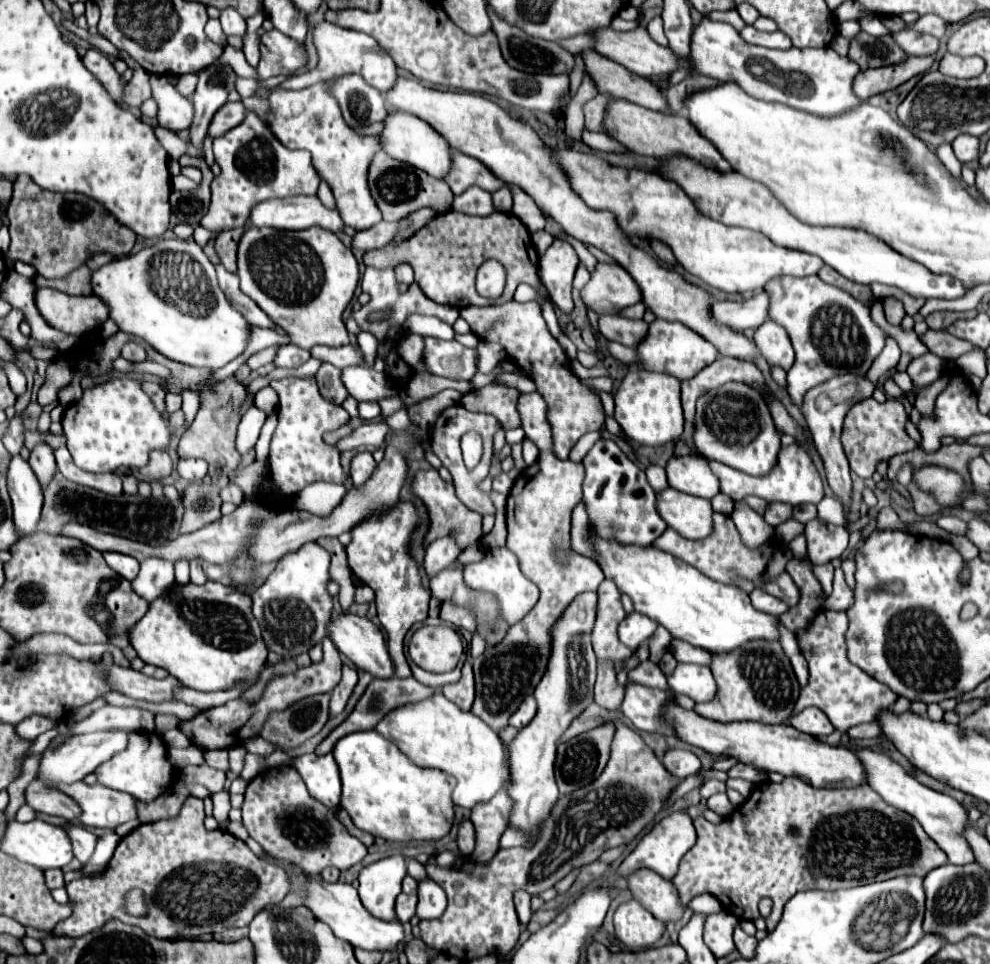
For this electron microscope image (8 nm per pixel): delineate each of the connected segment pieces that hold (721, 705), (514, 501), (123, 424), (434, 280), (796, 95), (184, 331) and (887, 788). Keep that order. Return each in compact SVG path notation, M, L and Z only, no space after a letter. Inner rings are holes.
M752 641L752 645L734 649L734 653L718 653L714 655L710 669L716 679L718 693L712 701L698 703L694 707L698 715L718 723L758 721L766 725L780 725L790 717L800 685L780 643Z
M522 393L518 399L518 411L526 437L540 449L540 457L534 465L526 467L512 485L506 503L508 521L508 549L520 559L520 569L538 589L540 599L532 611L512 625L506 637L478 657L474 657L476 677L476 701L472 713L478 715L494 731L508 725L508 717L518 709L526 695L532 695L536 685L546 673L552 653L552 627L564 615L566 607L576 595L596 591L604 581L604 573L598 563L572 553L568 565L556 565L552 559L552 545L570 543L570 515L582 499L584 465L572 461L560 461L552 451L552 427L548 423L548 405L540 393Z
M110 379L84 389L82 397L70 407L66 407L62 427L66 435L66 447L74 463L90 473L116 473L120 467L140 469L148 465L148 453L152 449L168 451L170 445L168 419L156 411L150 397L142 389L142 381L134 381L134 379Z
M462 211L440 213L416 235L402 241L398 247L384 247L364 255L364 263L378 265L378 269L396 267L402 261L408 261L412 265L416 283L420 285L422 293L428 299L436 303L452 305L456 309L464 309L468 305L482 307L482 305L512 301L514 291L520 283L530 283L534 287L538 281L538 273L536 273L538 253L534 251L528 229L514 213L502 213L502 211L496 211L488 217L472 217ZM490 257L498 259L508 271L504 295L496 301L480 297L474 289L476 271Z
M708 17L694 29L692 35L692 73L734 81L752 97L784 103L788 107L818 115L838 117L862 105L852 91L852 81L860 73L858 65L848 57L840 57L834 49L768 49L746 43L728 23L716 23Z
M160 239L156 245L146 247L134 255L110 261L108 265L94 271L92 289L94 295L98 295L110 307L110 317L118 323L122 331L142 337L156 351L172 361L194 367L218 369L242 355L250 343L252 325L228 303L216 281L214 265L208 261L202 247L194 241Z
M858 749L856 755L860 757L860 761L866 767L868 785L888 805L910 813L924 827L924 831L930 835L930 839L936 841L936 845L948 855L948 861L952 865L966 865L966 863L974 861L974 853L972 853L970 845L964 839L964 829L970 825L970 819L968 819L966 809L956 799L922 785L912 775L908 775L898 763L894 763L890 757L882 755L882 753L876 753L872 749Z

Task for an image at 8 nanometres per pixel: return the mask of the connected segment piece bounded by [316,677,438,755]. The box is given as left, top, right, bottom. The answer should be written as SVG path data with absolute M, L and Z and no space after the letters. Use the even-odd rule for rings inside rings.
M396 677L396 679L392 679L392 681L376 681L376 679L372 679L372 683L368 685L366 693L360 697L360 701L356 703L354 711L348 715L348 719L346 719L344 723L340 723L340 725L318 745L316 753L318 753L318 755L330 753L330 751L334 749L336 741L342 739L344 735L350 735L350 733L356 733L356 731L374 729L374 727L382 721L382 717L386 717L390 711L394 711L394 709L398 709L398 707L402 707L402 705L408 705L408 703L424 701L424 699L432 697L436 691L438 691L438 689L428 687L428 685L422 685L422 683L416 681L414 677L408 677L408 679L398 679L398 677Z

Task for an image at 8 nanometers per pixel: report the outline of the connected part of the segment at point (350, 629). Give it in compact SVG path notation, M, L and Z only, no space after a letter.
M340 615L336 621L330 621L328 625L328 637L336 643L336 649L346 655L360 671L370 673L376 679L392 679L394 673L394 665L392 665L392 657L388 653L386 641L382 631L366 617L358 617L358 615Z

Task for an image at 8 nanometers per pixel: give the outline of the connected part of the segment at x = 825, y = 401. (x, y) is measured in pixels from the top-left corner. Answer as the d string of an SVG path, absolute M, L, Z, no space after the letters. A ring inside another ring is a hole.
M840 375L840 377L832 377L830 381L826 381L824 385L818 385L816 389L810 389L808 391L808 397L804 397L804 419L806 419L806 425L812 433L812 439L814 439L814 445L816 445L816 451L824 463L824 471L826 471L826 479L828 479L828 485L830 489L834 491L834 495L840 499L842 507L844 507L844 515L846 515L846 521L848 521L848 515L850 515L850 503L852 503L852 479L850 479L850 467L848 467L848 459L844 455L844 449L842 449L842 443L840 443L840 435L842 435L842 423L844 423L844 417L848 413L848 409L870 397L874 391L872 383L866 381L866 377L852 377L852 375Z

